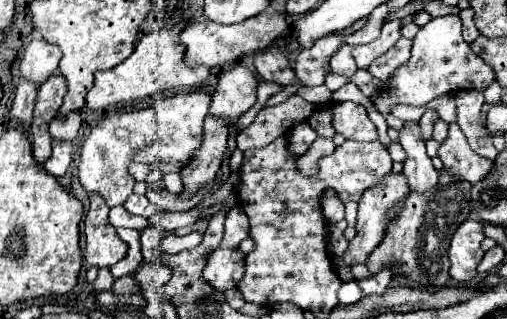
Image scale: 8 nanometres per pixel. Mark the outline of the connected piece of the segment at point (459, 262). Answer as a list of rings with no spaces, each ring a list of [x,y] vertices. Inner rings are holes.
[[[464,221],[452,235],[452,243],[448,249],[450,257],[450,277],[464,283],[476,277],[476,267],[484,257],[480,243],[486,239],[484,225],[480,221]]]

